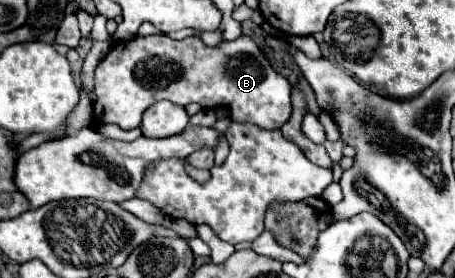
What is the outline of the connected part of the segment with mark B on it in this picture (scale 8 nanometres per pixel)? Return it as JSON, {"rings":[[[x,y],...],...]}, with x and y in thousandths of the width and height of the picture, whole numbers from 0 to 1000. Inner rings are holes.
{"rings":[[[360,122],[299,129],[281,151],[251,158],[242,194],[215,230],[207,295],[215,345],[207,367],[211,439],[251,439],[273,468],[308,453],[321,388],[347,360],[374,360],[396,381],[435,367],[444,388],[505,388],[519,439],[554,439],[580,468],[620,460],[642,410],[637,302],[589,230],[571,173],[545,129],[527,129],[514,151],[492,151],[470,173],[448,165],[435,129],[413,129],[404,144],[378,144]]]}

